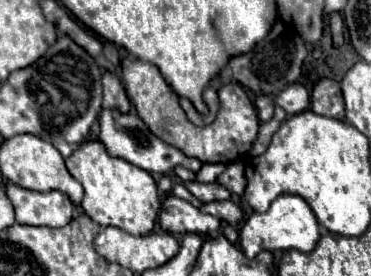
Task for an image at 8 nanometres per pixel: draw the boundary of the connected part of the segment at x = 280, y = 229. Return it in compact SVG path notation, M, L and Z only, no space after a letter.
M282 194L278 196L266 212L252 212L252 216L246 220L246 224L240 230L240 246L248 258L254 258L262 250L302 250L310 252L314 250L316 242L320 238L320 226L310 210L310 206L294 194Z

